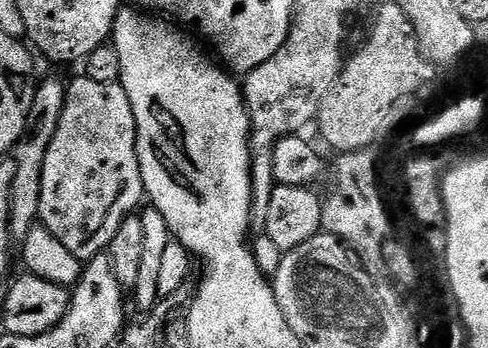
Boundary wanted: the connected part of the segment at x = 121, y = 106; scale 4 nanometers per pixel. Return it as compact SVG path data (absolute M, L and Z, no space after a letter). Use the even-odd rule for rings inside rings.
M84 77L70 78L65 88L63 117L59 117L59 129L55 129L55 137L51 137L51 146L43 161L43 189L39 192L37 214L40 226L57 238L67 253L88 261L108 252L115 233L119 233L119 225L142 206L145 198L143 173L137 156L135 113L127 93L120 82L103 85Z

